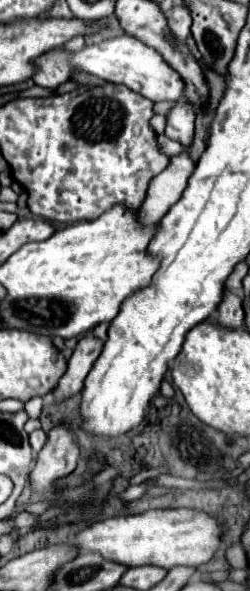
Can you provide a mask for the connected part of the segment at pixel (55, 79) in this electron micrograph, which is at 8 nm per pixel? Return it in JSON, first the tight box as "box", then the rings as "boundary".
{"box":[32,34,186,102],"boundary":[[[130,34],[108,38],[100,44],[84,46],[78,52],[68,52],[66,48],[56,48],[56,50],[44,52],[42,56],[34,58],[32,66],[36,68],[36,72],[32,76],[34,84],[44,86],[44,88],[58,88],[60,84],[72,80],[72,76],[76,72],[94,74],[102,80],[108,80],[114,84],[124,84],[130,90],[146,96],[152,102],[160,102],[160,100],[174,102],[184,94],[184,88],[186,88],[184,80],[180,80],[180,74],[176,70],[172,70],[154,48],[146,46],[138,38],[132,38]]]}

